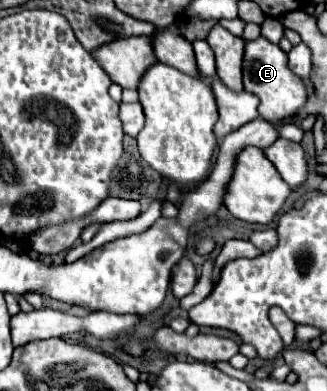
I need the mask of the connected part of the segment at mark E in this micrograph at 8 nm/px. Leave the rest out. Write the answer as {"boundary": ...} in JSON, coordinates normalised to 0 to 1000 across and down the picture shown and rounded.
{"boundary":[[[807,92],[746,107],[746,153],[740,153],[740,205],[746,225],[795,251],[789,286],[820,312],[856,312],[869,302],[887,302],[905,292],[942,251],[936,220],[911,194],[893,194],[893,179],[881,174],[875,138],[856,128],[856,118],[832,113]]]}

